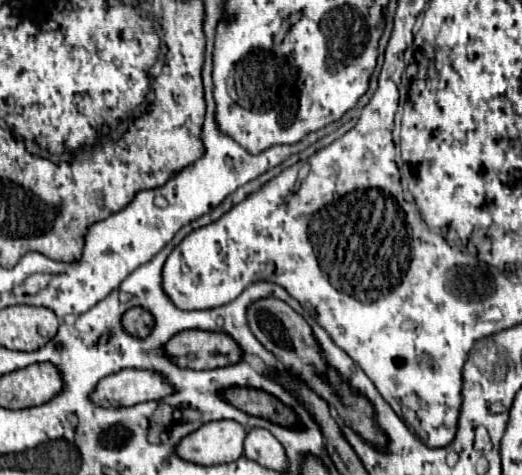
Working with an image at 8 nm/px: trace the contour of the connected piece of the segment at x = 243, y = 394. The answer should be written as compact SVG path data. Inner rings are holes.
M227 388L221 392L221 396L237 406L239 410L251 414L251 416L259 416L265 418L269 422L281 424L281 426L295 426L297 424L297 416L291 408L287 408L285 404L281 404L275 396L263 392L263 390L255 390L255 388Z

